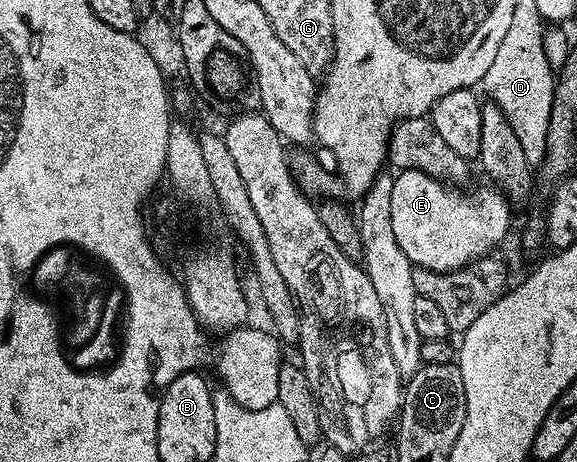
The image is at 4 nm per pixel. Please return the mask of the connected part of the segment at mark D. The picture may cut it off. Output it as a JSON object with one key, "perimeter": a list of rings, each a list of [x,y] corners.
{"perimeter":[[[516,18],[512,26],[508,26],[508,34],[504,34],[504,42],[500,42],[500,50],[496,50],[496,59],[488,66],[488,74],[484,74],[480,88],[490,95],[487,96],[489,103],[500,106],[504,118],[512,122],[512,130],[516,130],[516,138],[520,138],[520,146],[524,149],[524,158],[528,158],[531,166],[538,166],[545,158],[556,72],[542,49],[543,21],[522,19]]]}

